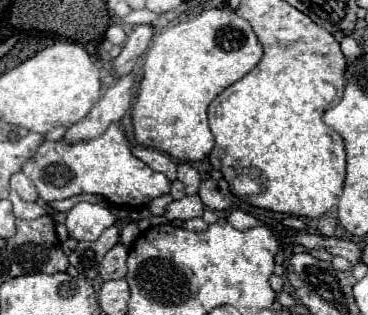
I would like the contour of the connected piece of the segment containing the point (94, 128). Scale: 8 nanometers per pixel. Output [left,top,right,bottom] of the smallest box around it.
[65,74,135,142]

